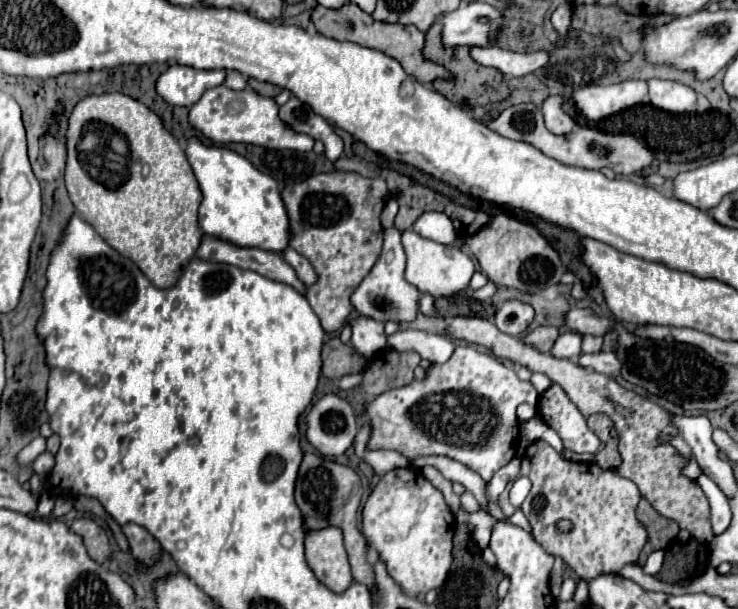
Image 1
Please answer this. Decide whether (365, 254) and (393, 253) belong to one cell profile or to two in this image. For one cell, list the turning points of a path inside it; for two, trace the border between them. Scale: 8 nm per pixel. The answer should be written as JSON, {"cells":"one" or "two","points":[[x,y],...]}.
{"cells":"two","points":[[354,313],[350,301],[351,294],[378,262],[383,249],[383,230]]}

